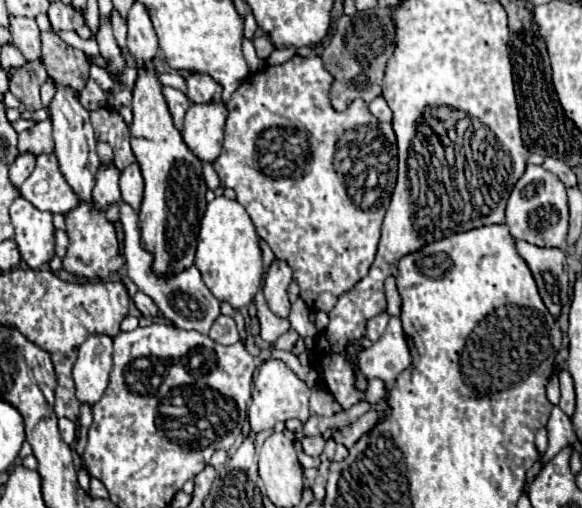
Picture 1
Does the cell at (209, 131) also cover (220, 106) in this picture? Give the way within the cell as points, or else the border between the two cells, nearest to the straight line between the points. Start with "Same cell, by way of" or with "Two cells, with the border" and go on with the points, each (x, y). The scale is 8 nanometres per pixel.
Same cell, by way of (214, 119)

